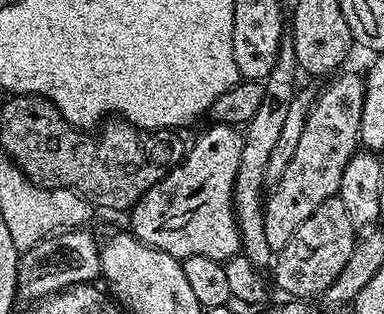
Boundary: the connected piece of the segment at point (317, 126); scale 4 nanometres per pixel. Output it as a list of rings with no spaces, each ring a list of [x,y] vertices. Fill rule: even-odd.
[[[346,71],[336,74],[330,80],[332,83],[314,98],[293,159],[266,196],[263,208],[265,241],[269,241],[272,252],[278,253],[289,245],[289,237],[297,233],[317,205],[338,196],[341,173],[345,173],[345,165],[349,165],[360,146],[361,109],[365,105],[367,85],[362,74]]]

